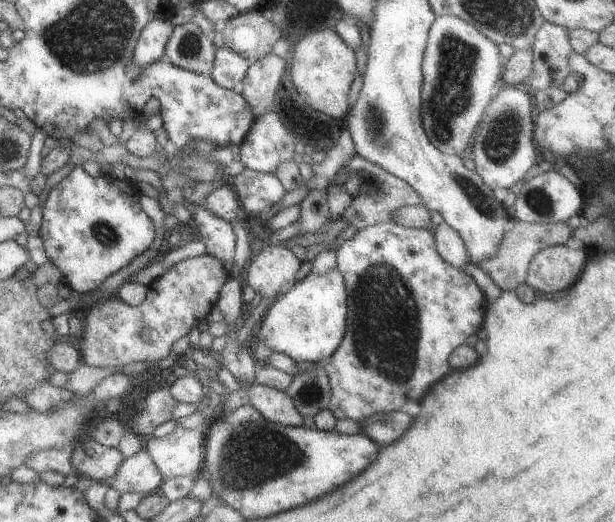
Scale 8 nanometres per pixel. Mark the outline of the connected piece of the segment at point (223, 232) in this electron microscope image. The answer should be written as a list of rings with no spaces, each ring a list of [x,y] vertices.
[[[203,198],[194,206],[189,206],[191,218],[200,228],[200,240],[206,244],[206,252],[215,256],[215,259],[221,260],[231,274],[236,236],[230,224],[230,218],[219,217],[207,211],[203,206],[204,201]]]

